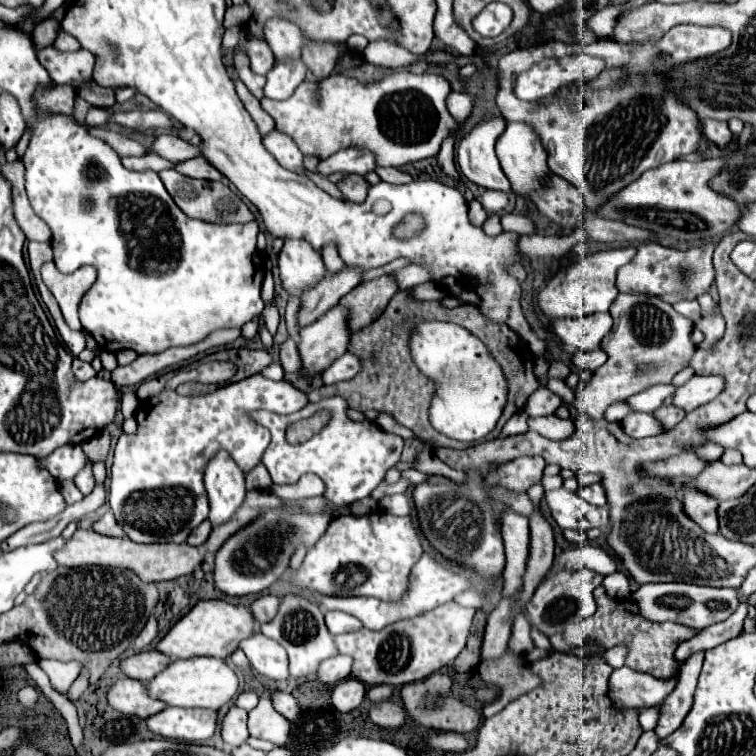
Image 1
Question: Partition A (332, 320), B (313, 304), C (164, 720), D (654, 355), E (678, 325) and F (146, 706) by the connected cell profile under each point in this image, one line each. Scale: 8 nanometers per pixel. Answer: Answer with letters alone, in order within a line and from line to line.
A
B
C
D E
F

